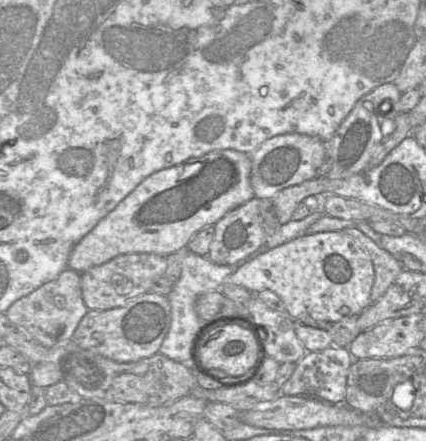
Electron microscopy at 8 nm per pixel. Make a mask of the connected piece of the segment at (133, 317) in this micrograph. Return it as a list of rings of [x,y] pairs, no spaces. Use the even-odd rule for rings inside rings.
[[[144,293],[124,306],[110,310],[89,310],[79,322],[71,340],[82,349],[119,363],[130,363],[159,352],[171,323],[167,296]]]

